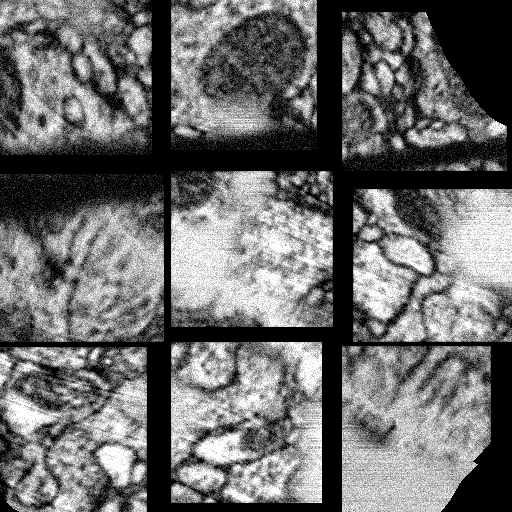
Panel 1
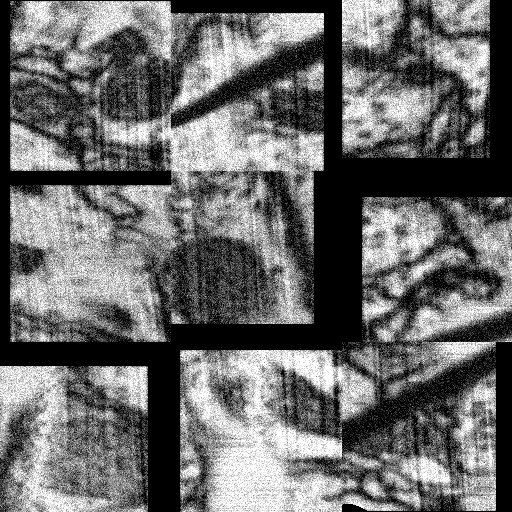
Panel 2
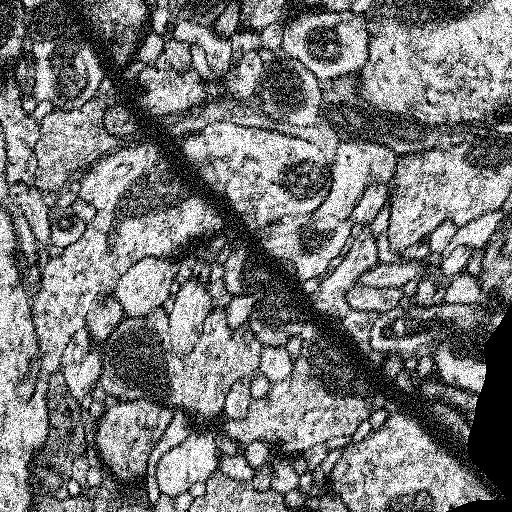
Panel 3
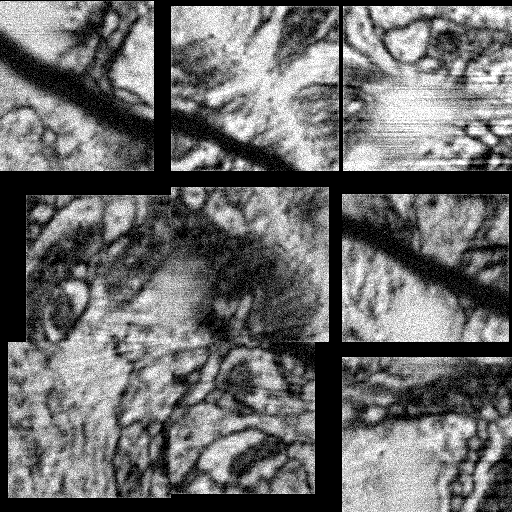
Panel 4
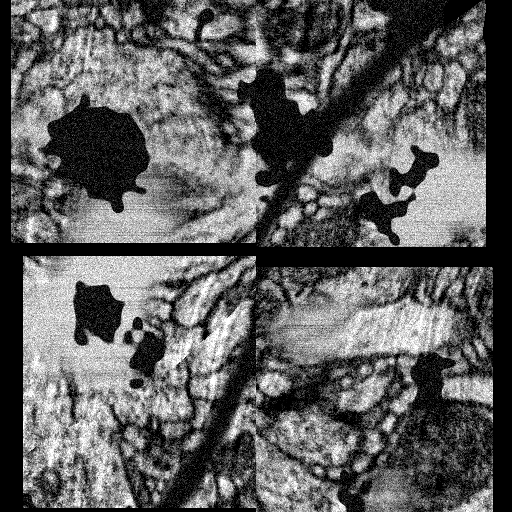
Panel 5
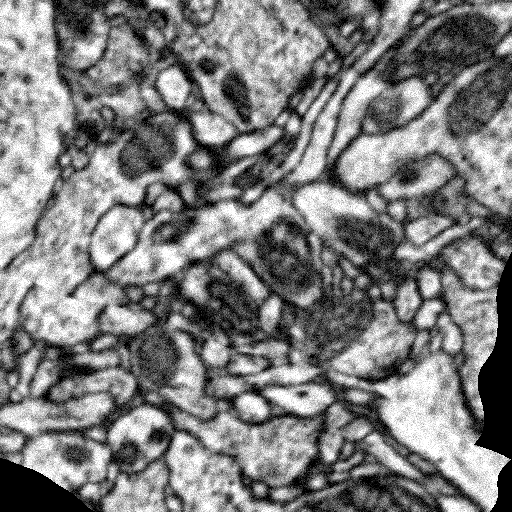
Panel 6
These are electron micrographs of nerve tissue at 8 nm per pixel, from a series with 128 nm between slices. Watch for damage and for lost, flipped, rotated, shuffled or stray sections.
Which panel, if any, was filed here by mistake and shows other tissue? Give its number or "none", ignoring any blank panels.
2

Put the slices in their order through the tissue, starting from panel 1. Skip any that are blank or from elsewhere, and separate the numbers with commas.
1, 3, 4, 6, 5

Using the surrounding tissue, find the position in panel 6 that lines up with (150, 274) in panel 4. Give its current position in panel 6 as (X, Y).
(504, 104)

